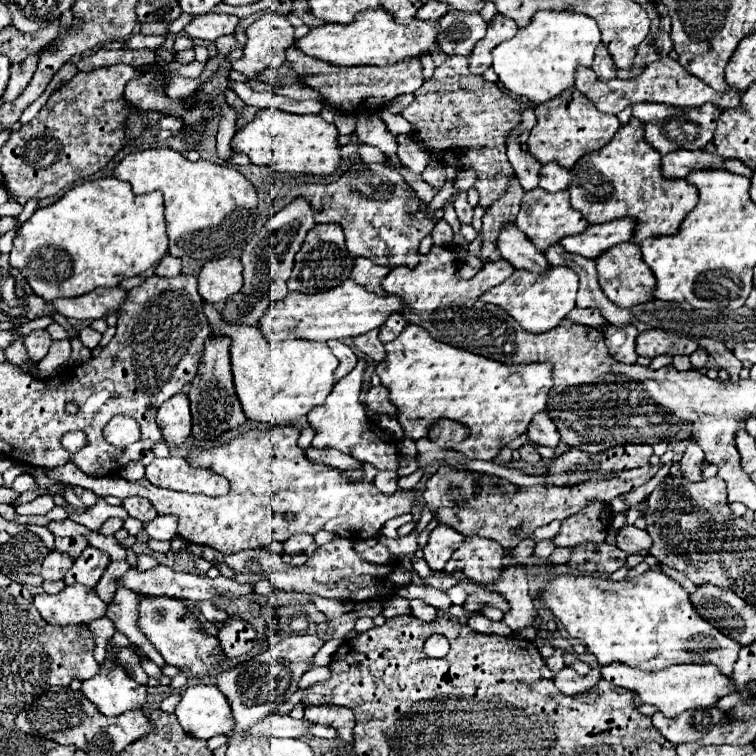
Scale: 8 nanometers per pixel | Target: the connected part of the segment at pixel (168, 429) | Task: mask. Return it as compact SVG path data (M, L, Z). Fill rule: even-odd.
M176 394L170 400L166 400L156 414L156 422L162 430L162 436L168 444L180 446L192 430L192 416L190 416L190 404L186 394Z

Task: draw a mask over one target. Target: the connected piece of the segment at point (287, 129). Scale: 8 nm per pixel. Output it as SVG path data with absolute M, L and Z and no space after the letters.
M264 108L256 114L256 118L252 122L248 122L242 130L238 130L232 138L232 148L236 152L244 152L248 154L248 158L252 160L252 164L258 166L268 166L276 172L300 172L300 174L324 174L330 176L338 170L342 156L340 156L340 144L338 144L338 130L334 124L326 122L320 114L306 114L306 116L298 116L298 114L290 114L290 112L282 112L276 108Z

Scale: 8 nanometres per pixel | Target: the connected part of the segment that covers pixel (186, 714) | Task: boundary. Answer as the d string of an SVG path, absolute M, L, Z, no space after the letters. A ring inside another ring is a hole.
M208 684L188 686L176 706L176 716L188 734L204 740L226 734L234 726L228 700L216 686Z

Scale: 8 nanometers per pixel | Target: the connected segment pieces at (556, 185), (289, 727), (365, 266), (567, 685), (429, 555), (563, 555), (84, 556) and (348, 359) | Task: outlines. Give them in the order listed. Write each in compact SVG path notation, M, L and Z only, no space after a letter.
M556 162L542 164L540 168L540 186L548 192L560 192L566 190L572 180L572 174L568 168L560 168Z
M270 714L264 722L260 722L254 728L254 734L264 734L264 736L276 736L276 738L300 738L308 734L308 720L296 720L292 716L278 716Z
M356 258L350 278L354 278L358 284L366 286L368 290L372 290L376 294L386 294L382 288L382 280L384 280L384 276L388 276L388 272L390 272L388 266L378 266L378 264L370 262L368 258Z
M564 666L556 678L554 678L554 684L560 692L564 694L580 694L580 692L586 692L590 690L592 686L596 686L600 680L600 670L598 668L592 668L588 672L588 676L580 676L578 672L574 672L570 666Z
M438 524L424 546L424 560L432 570L444 570L444 564L462 542L464 536L460 536L460 532L454 532L454 528L448 528L446 524Z
M556 547L556 550L550 554L548 562L552 564L566 564L568 562L568 556L572 554L572 548L570 547Z
M88 546L74 562L74 566L66 572L64 582L66 586L72 584L84 584L88 588L94 588L102 576L102 572L106 570L106 564L110 562L110 556L104 554L102 550L96 550L92 546Z
M332 340L332 342L328 342L328 348L332 350L332 354L338 358L338 368L336 368L336 372L334 372L334 378L336 380L340 380L342 376L346 376L354 366L356 366L356 354L344 344L344 342L340 342L340 340Z

